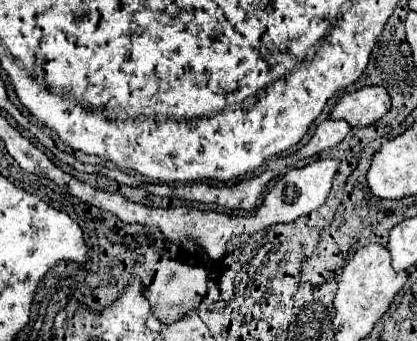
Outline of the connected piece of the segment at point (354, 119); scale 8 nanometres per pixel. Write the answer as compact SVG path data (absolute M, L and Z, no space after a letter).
M363 87L345 93L331 109L331 119L343 119L351 127L367 127L373 121L381 119L389 111L389 107L391 97L383 87Z

